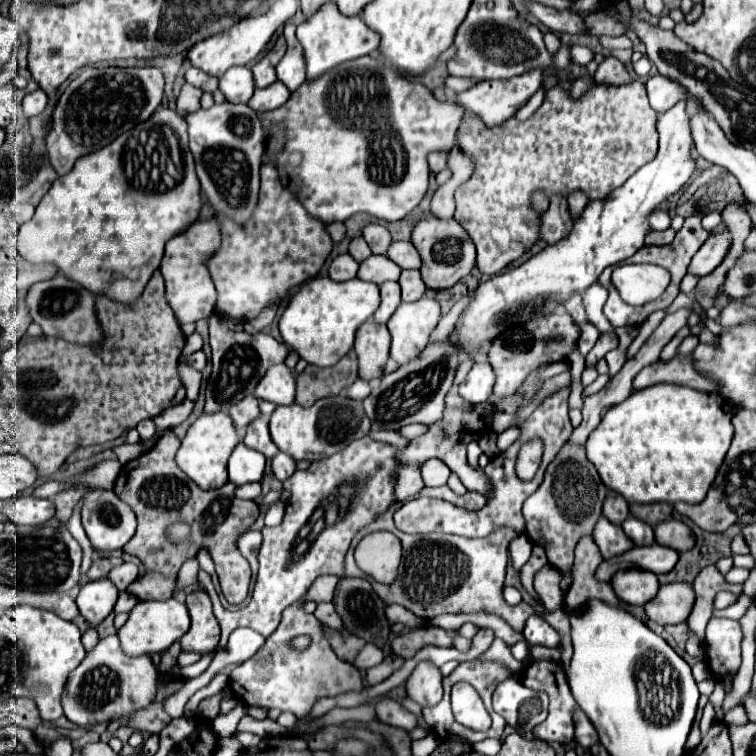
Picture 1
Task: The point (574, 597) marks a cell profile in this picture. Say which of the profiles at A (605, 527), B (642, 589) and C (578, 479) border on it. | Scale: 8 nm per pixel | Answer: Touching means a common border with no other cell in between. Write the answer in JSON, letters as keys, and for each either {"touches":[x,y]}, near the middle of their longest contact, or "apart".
{"A":{"touches":[597,547]},"B":{"touches":[614,591]},"C":{"touches":[575,548]}}

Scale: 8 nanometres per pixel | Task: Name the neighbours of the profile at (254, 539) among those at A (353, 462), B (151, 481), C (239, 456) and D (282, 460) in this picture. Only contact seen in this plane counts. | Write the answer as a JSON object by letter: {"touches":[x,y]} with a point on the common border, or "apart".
{"A":{"touches":[258,567]},"B":{"touches":[246,560]},"C":"apart","D":"apart"}

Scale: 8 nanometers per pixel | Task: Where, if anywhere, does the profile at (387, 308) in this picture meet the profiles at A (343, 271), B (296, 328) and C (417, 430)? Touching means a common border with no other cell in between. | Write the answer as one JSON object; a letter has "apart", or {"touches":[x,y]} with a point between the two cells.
{"A":"apart","B":{"touches":[379,304]},"C":"apart"}

